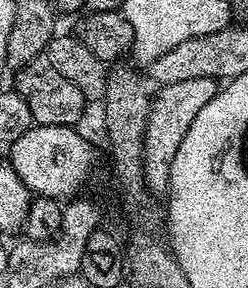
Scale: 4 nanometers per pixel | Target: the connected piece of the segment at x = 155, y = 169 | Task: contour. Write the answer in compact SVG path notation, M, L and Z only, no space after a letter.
M213 76L208 78L188 78L184 82L172 82L161 85L153 93L148 122L146 123L146 137L144 138L144 158L142 159L142 173L146 179L147 193L165 197L170 190L170 167L176 158L176 150L180 150L180 142L184 142L184 134L188 134L188 126L196 122L196 114L208 106L208 102L218 92L219 81Z

